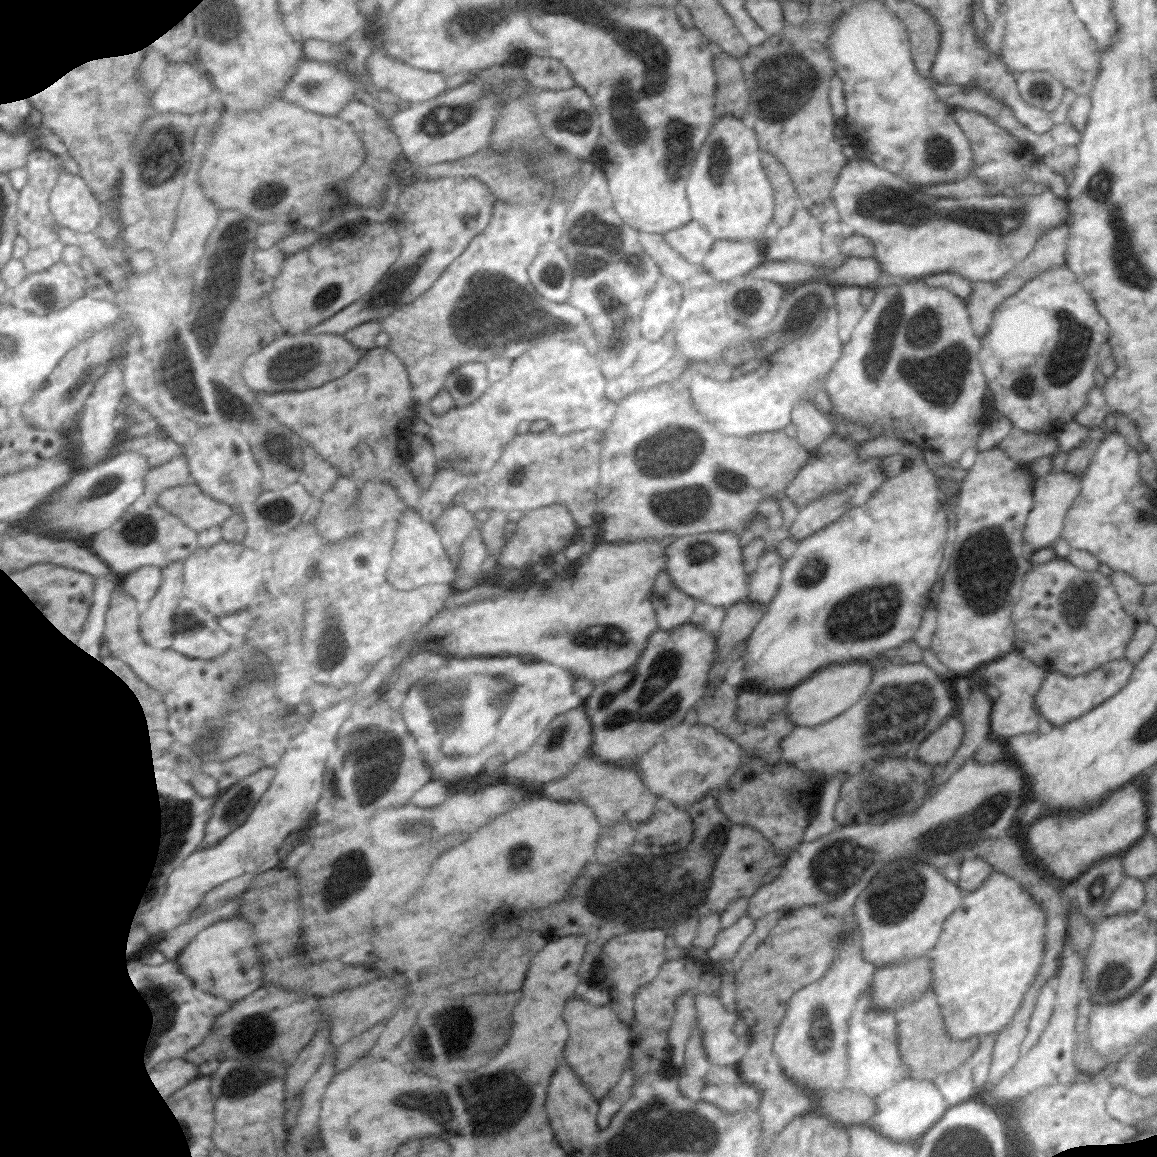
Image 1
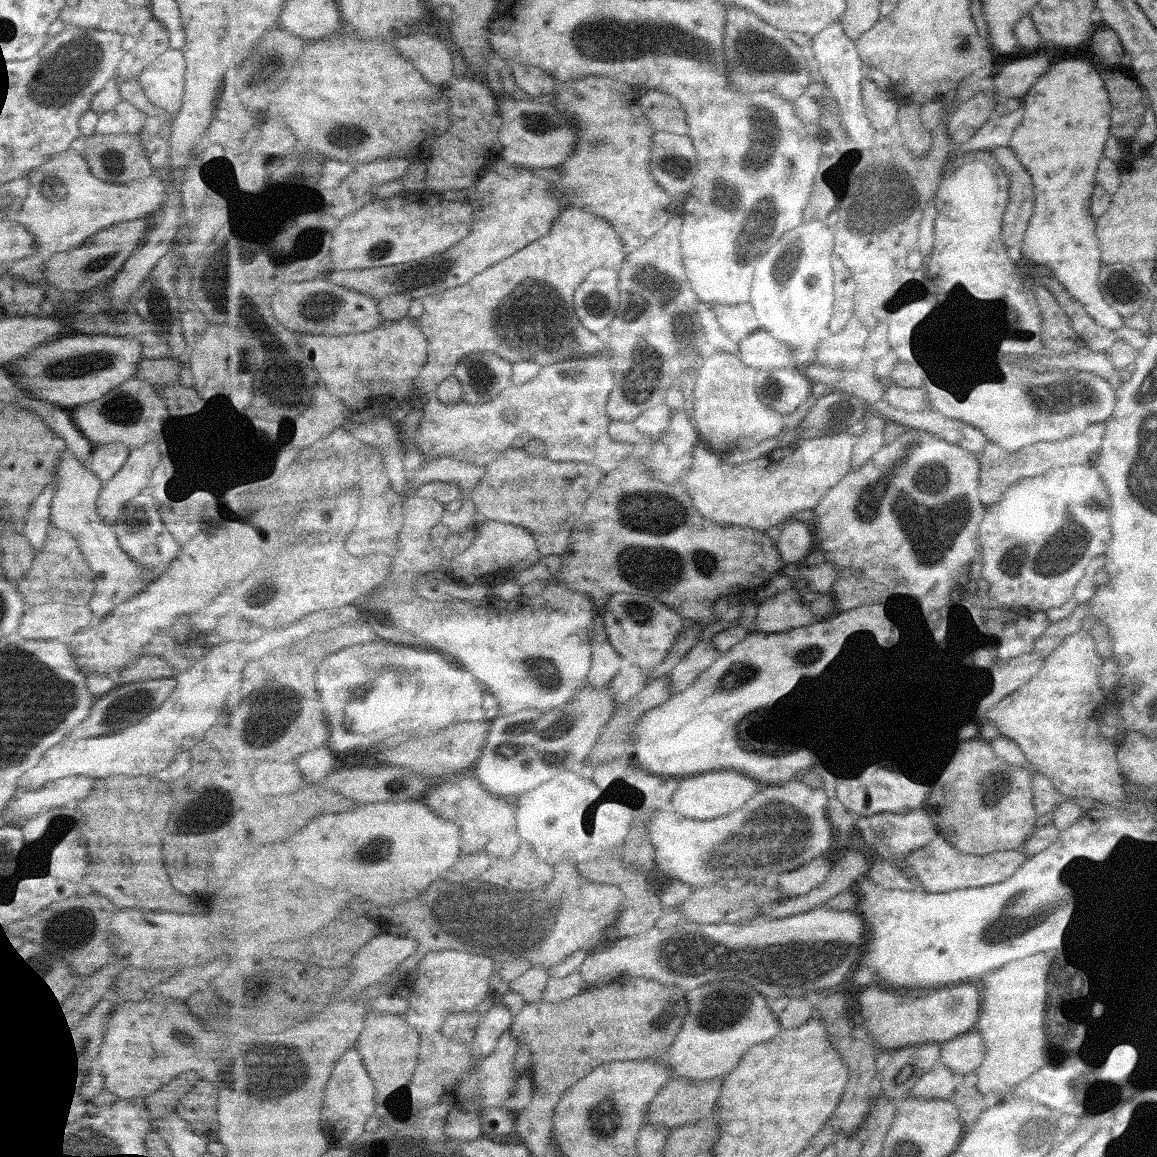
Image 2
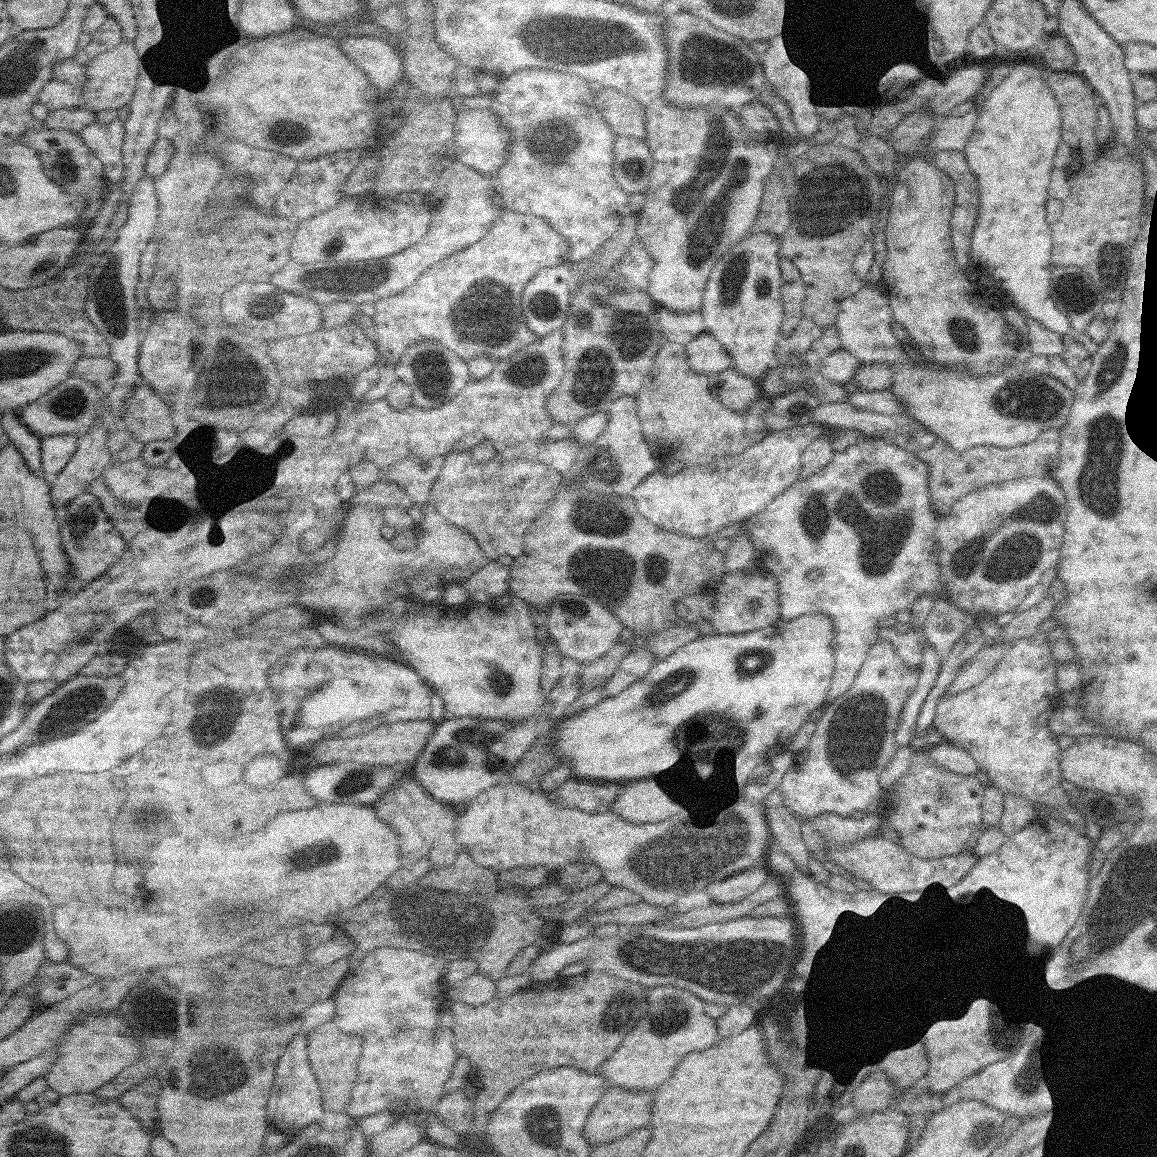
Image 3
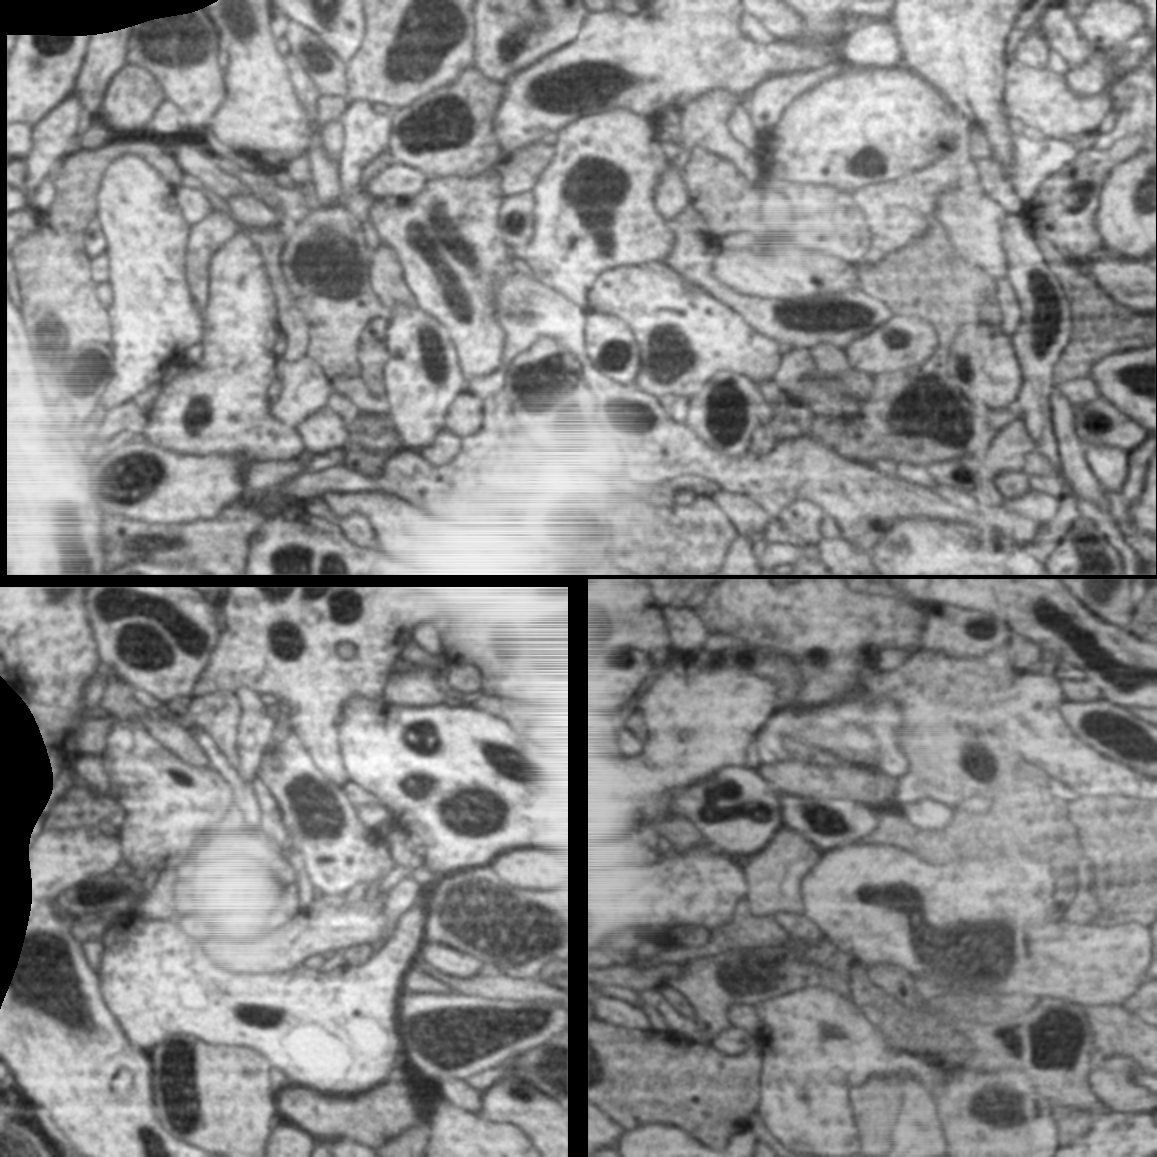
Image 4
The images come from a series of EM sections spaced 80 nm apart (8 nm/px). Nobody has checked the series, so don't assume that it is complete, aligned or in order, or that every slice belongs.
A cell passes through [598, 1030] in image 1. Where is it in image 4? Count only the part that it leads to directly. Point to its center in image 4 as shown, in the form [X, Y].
[876, 1106]

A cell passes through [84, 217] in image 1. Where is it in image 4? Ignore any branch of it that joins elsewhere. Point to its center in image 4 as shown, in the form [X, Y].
[1045, 99]

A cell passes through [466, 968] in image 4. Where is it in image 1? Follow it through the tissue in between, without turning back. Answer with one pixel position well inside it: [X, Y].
[936, 749]

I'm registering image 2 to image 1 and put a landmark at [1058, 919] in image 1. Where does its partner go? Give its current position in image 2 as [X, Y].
[867, 1078]

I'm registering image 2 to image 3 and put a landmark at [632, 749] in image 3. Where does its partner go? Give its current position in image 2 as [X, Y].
[686, 747]

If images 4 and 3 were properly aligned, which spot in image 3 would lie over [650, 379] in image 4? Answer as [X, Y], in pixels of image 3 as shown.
[509, 333]

